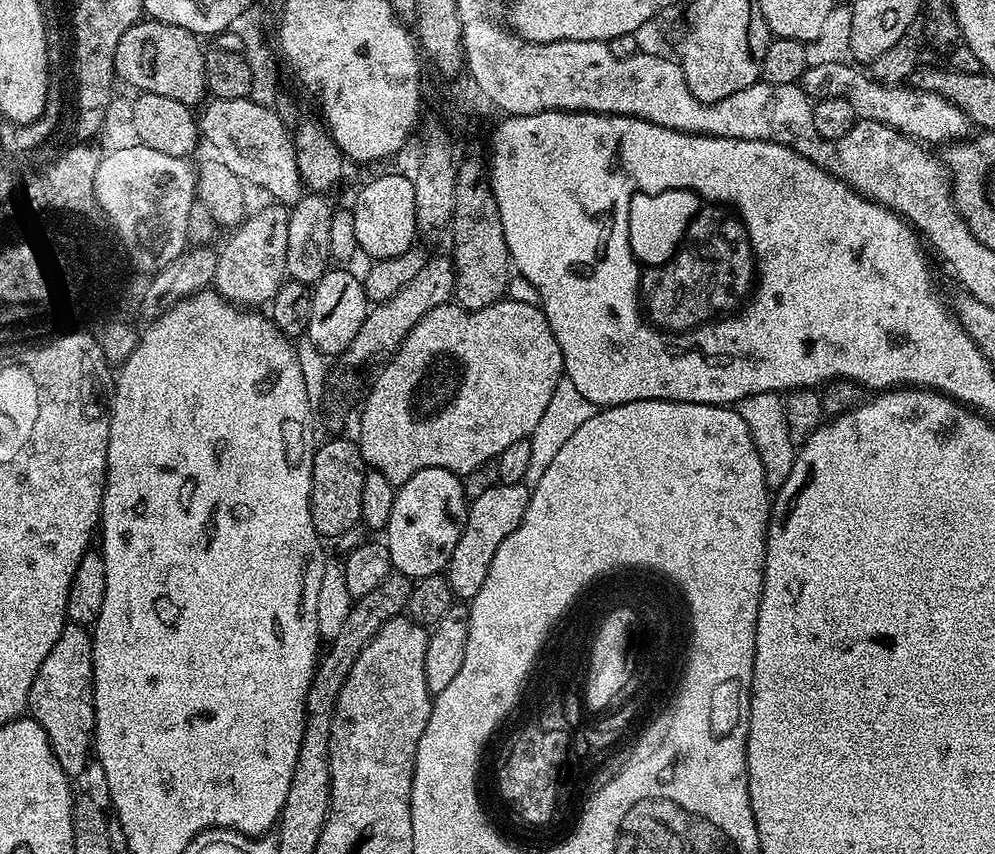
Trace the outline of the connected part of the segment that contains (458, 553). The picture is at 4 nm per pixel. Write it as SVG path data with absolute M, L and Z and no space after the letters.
M495 484L486 494L478 494L468 505L468 517L464 519L464 529L454 546L454 554L450 554L450 562L446 569L448 584L452 587L453 597L460 602L471 602L482 590L482 582L486 582L486 574L490 574L490 562L494 562L494 554L498 554L498 546L506 542L506 538L520 525L526 514L526 506L530 495L529 485Z

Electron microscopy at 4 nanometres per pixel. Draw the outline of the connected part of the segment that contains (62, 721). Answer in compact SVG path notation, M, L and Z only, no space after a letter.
M65 623L62 634L58 634L58 642L50 646L50 654L46 654L46 662L38 670L34 678L34 686L28 695L27 711L31 719L36 720L46 730L50 738L50 746L54 750L54 758L58 758L58 766L69 778L80 778L86 770L90 757L94 752L96 734L96 707L92 693L94 678L94 662L92 661L92 634L83 624Z

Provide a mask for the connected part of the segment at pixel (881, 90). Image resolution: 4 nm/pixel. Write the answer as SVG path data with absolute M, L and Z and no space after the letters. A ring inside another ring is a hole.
M847 61L829 62L809 66L803 72L801 88L814 100L826 97L842 97L851 102L857 119L880 121L897 128L904 135L922 142L955 143L965 139L972 130L969 117L956 104L942 95L914 89L910 86L884 85Z

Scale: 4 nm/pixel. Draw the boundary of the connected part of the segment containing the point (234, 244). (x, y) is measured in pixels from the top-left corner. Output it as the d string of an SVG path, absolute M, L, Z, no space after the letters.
M268 202L265 208L245 216L231 233L233 236L225 242L224 249L220 248L217 251L212 284L218 295L237 306L264 306L271 302L288 276L286 270L288 220L289 209L275 202Z

